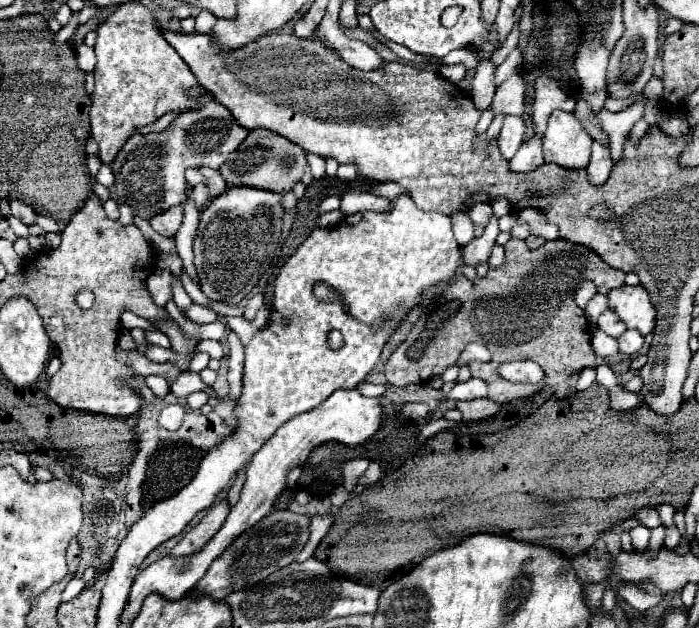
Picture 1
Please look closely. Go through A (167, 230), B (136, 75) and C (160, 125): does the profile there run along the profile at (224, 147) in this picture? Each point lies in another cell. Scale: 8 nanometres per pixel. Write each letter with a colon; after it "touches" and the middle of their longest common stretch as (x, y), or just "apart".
A: touches (166, 211)
B: touches (121, 146)
C: touches (163, 130)

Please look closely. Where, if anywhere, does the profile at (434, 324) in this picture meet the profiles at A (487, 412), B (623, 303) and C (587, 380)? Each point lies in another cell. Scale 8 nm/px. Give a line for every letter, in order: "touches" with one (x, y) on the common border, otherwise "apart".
A: touches (494, 401)
B: touches (616, 288)
C: touches (588, 366)

